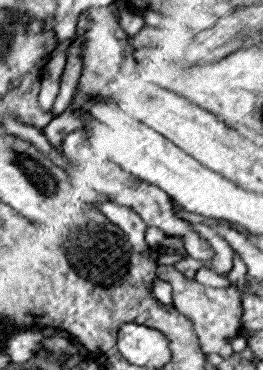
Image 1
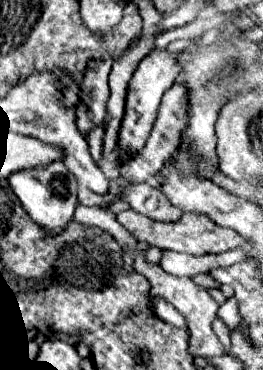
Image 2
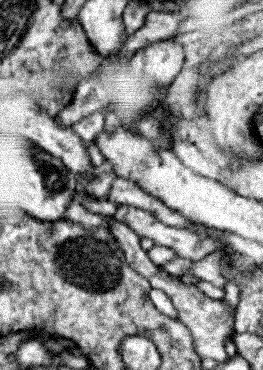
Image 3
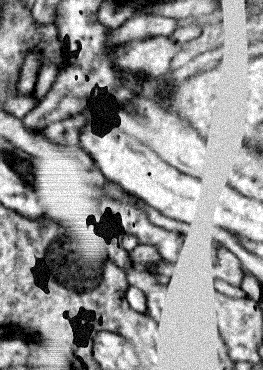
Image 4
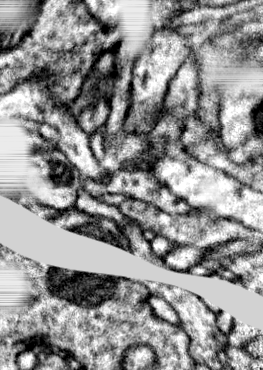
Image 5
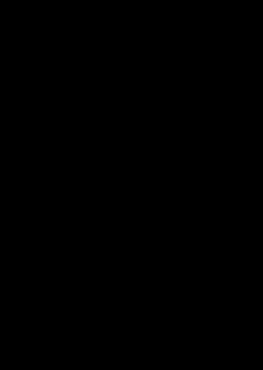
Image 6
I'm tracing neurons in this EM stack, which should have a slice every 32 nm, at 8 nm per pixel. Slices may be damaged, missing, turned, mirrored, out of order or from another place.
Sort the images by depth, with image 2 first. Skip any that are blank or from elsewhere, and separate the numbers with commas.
2, 5, 3, 4, 1

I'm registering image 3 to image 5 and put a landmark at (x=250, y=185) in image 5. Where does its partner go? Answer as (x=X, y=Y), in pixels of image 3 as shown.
(x=245, y=196)

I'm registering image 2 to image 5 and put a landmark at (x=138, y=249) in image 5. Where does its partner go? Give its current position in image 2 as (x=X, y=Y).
(x=134, y=259)

